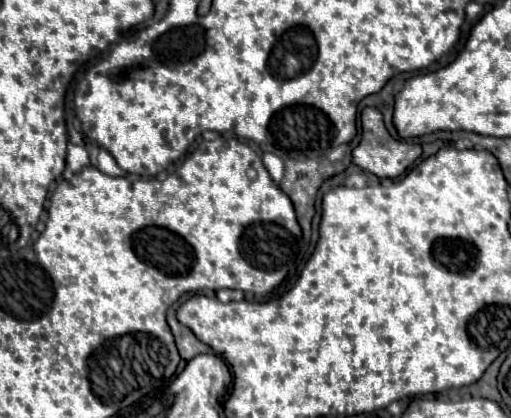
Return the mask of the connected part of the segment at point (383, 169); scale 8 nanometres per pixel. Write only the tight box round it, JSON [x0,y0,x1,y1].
[352,108,422,178]

